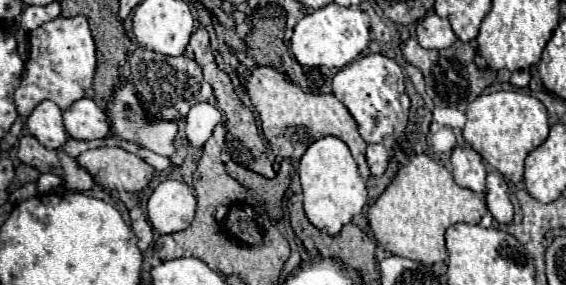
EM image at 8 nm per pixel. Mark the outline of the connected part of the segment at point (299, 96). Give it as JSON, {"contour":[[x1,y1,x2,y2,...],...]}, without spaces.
{"contour":[[256,67,248,79,246,89,254,105,254,111,260,115,264,137,268,139,272,153,276,157,300,159,314,141,326,135,334,135,350,147,358,163,360,175,364,179,370,177,370,167,366,163,366,141,358,133,358,125,350,111,334,95,304,93,298,85,286,81,286,77,272,67]]}

